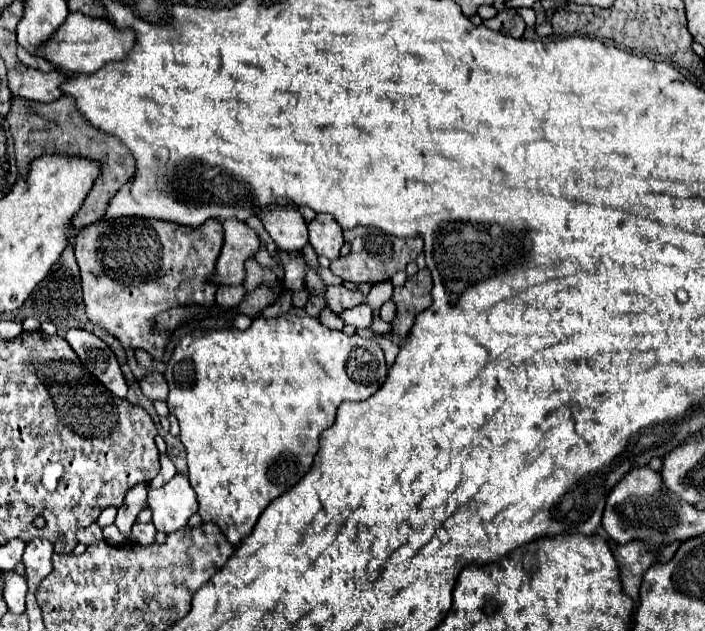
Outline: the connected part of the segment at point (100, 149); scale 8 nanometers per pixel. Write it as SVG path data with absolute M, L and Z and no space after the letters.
M62 95L60 99L56 99L52 103L32 103L28 99L16 97L6 119L10 123L10 131L12 131L12 137L16 143L16 161L18 161L20 175L28 173L28 165L32 159L36 159L42 153L52 153L52 151L68 153L68 155L78 153L78 155L94 159L102 165L102 175L96 179L90 195L86 197L82 209L78 211L78 215L72 221L78 231L82 231L90 223L96 223L104 215L108 201L136 173L136 161L132 159L132 153L128 151L128 147L124 147L124 143L120 143L116 137L112 137L104 131L96 131L96 127L92 127L80 115L76 101L70 95Z

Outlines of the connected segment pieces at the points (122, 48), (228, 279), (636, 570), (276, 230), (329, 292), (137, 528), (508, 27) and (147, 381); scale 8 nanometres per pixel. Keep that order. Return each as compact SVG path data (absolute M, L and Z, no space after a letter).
M74 11L66 17L66 21L60 25L60 31L56 31L44 47L36 51L36 55L48 59L56 67L62 67L64 71L74 73L96 73L100 67L104 67L110 61L120 61L128 55L128 49L132 49L136 43L132 27L120 29L114 27L104 17L86 17L80 11Z
M226 219L224 223L224 249L216 265L216 283L220 285L242 285L244 263L264 247L260 235L244 221Z
M632 541L626 545L614 547L614 557L616 557L618 567L620 567L624 593L628 593L638 605L638 591L640 591L642 575L646 573L646 569L650 565L654 565L656 553L648 553L642 543Z
M295 207L269 209L262 218L262 225L282 251L300 251L308 243L306 221Z
M336 285L336 287L326 287L324 291L324 299L328 303L328 307L334 313L340 313L348 307L356 307L360 303L364 303L364 295L358 291L350 291L344 285Z
M134 523L134 527L132 527L132 531L130 531L130 541L132 543L140 543L140 545L150 545L150 543L154 543L154 533L156 533L156 529L154 529L154 525L152 523Z
M504 9L504 11L500 11L496 17L486 19L484 25L490 27L490 29L494 29L494 31L500 31L500 33L504 33L504 35L516 37L516 39L520 39L522 33L524 33L524 29L526 29L522 17L520 17L514 9Z
M150 373L148 377L144 377L140 381L140 387L144 389L144 395L150 401L156 401L156 399L164 399L166 401L166 397L168 397L168 383L160 373Z

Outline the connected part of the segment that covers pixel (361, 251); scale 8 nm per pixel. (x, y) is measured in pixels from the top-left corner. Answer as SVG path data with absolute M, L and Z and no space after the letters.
M354 227L344 231L344 241L350 243L350 253L342 261L332 261L330 271L352 283L382 283L388 281L396 271L402 271L410 261L422 253L422 239L398 239L376 227Z

